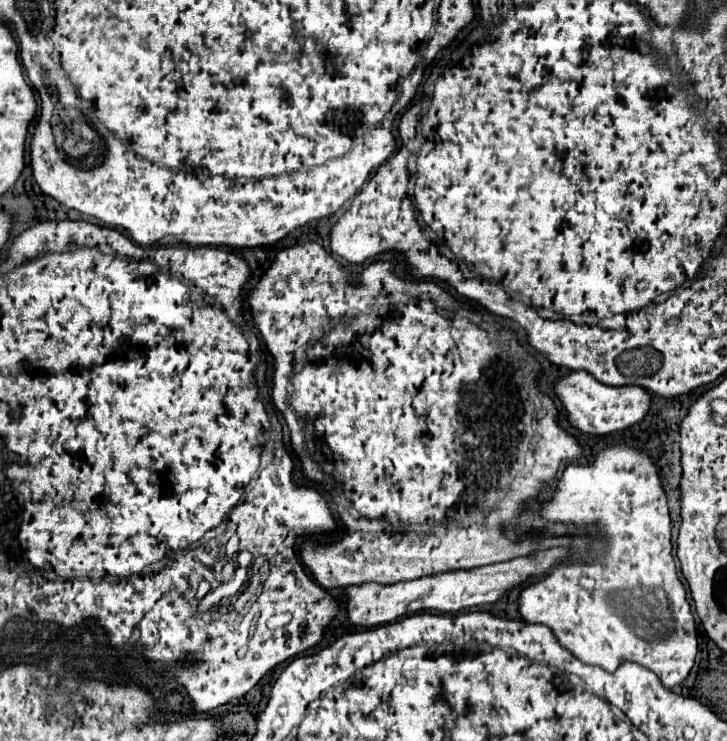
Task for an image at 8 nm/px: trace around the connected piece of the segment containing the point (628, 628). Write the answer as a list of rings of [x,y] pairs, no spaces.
[[[613,445],[597,453],[593,463],[567,465],[567,471],[557,481],[553,495],[541,507],[541,515],[549,523],[597,523],[603,527],[609,549],[599,561],[587,565],[559,565],[539,583],[527,587],[519,601],[523,619],[527,623],[549,625],[559,643],[587,665],[597,665],[613,673],[617,665],[627,659],[653,671],[667,689],[683,683],[697,655],[697,633],[685,587],[677,577],[675,561],[671,557],[671,519],[665,491],[661,489],[659,473],[653,461],[639,449]]]

